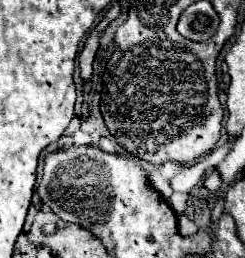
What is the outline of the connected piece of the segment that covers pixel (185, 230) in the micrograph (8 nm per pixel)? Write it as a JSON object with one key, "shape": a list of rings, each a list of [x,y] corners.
{"shape":[[[184,214],[178,218],[178,230],[180,230],[180,234],[184,234],[184,236],[194,236],[196,232],[198,232],[198,226],[190,220],[190,218],[186,218]]]}

